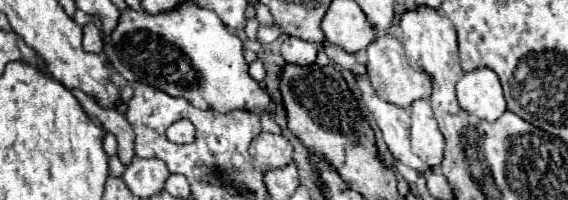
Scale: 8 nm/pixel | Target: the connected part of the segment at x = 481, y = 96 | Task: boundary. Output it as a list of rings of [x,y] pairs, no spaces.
[[[489,67],[465,73],[457,83],[457,101],[465,111],[485,121],[495,121],[507,111],[499,77]]]

